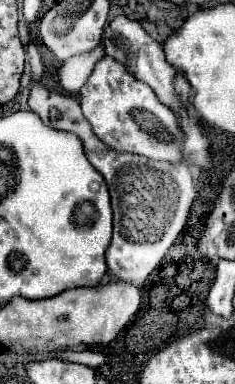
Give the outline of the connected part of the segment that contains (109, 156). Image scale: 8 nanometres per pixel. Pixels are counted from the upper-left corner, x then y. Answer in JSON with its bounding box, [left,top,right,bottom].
[29,83,197,283]

